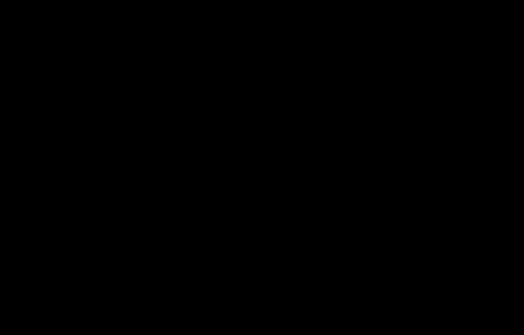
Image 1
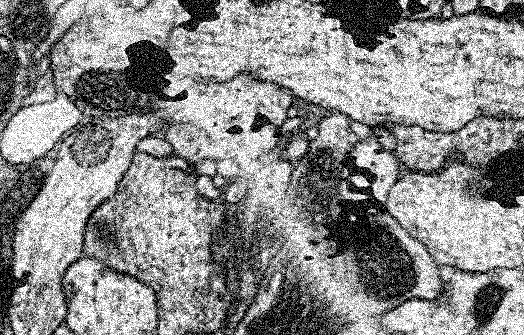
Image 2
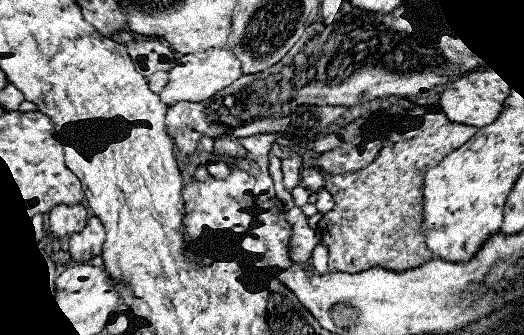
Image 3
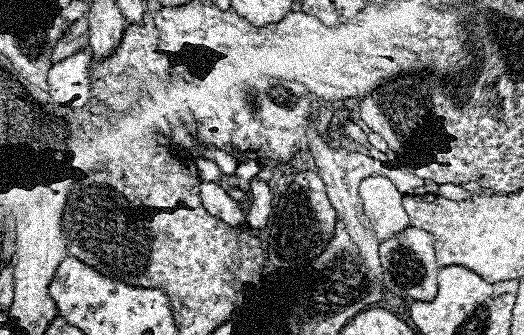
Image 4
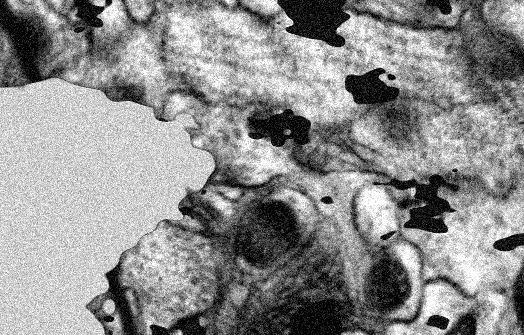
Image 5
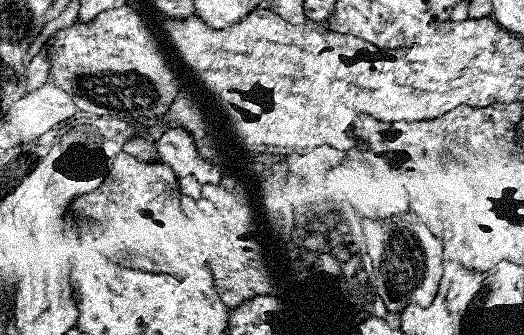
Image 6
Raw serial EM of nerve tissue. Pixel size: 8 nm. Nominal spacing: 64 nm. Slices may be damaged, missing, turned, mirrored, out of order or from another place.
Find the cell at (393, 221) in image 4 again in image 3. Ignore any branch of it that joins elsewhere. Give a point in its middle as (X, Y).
(200, 73)

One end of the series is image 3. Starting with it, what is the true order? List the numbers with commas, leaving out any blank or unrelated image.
3, 2, 6, 5, 4

